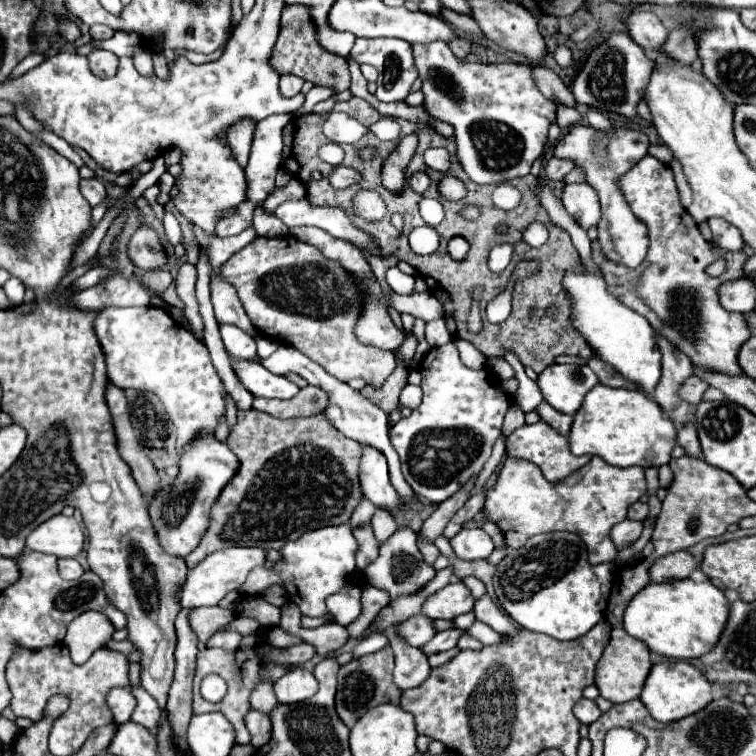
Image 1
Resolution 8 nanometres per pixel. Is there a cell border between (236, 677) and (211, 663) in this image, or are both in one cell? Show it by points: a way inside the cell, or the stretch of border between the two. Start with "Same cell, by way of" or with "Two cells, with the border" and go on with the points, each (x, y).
Same cell, by way of (226, 661)

